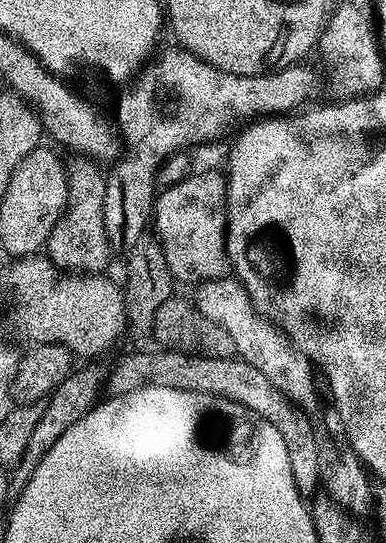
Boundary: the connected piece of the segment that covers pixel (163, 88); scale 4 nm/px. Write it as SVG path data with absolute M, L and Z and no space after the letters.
M179 46L171 47L164 49L161 47L141 67L123 89L125 92L121 94L120 101L116 104L114 123L120 133L122 155L107 169L104 178L106 202L102 206L108 246L116 254L127 254L134 246L134 242L145 234L149 227L154 216L154 201L158 195L156 171L160 168L161 161L167 156L172 156L181 150L191 149L191 144L204 144L207 140L216 140L219 136L226 135L231 128L239 129L265 116L291 113L307 105L308 98L319 90L320 84L322 88L322 74L315 63L314 65L308 64L309 62L285 64L274 72L243 76L242 74L226 74L226 70L218 70L202 62L202 58L185 52Z

